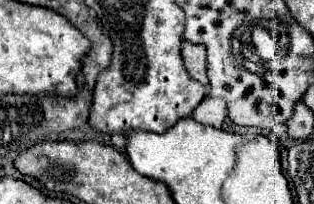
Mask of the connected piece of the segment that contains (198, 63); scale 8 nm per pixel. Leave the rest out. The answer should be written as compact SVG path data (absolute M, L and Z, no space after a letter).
M183 40L181 56L183 56L183 62L185 62L189 76L207 86L209 80L207 80L207 74L205 74L205 46L191 44L191 42Z

